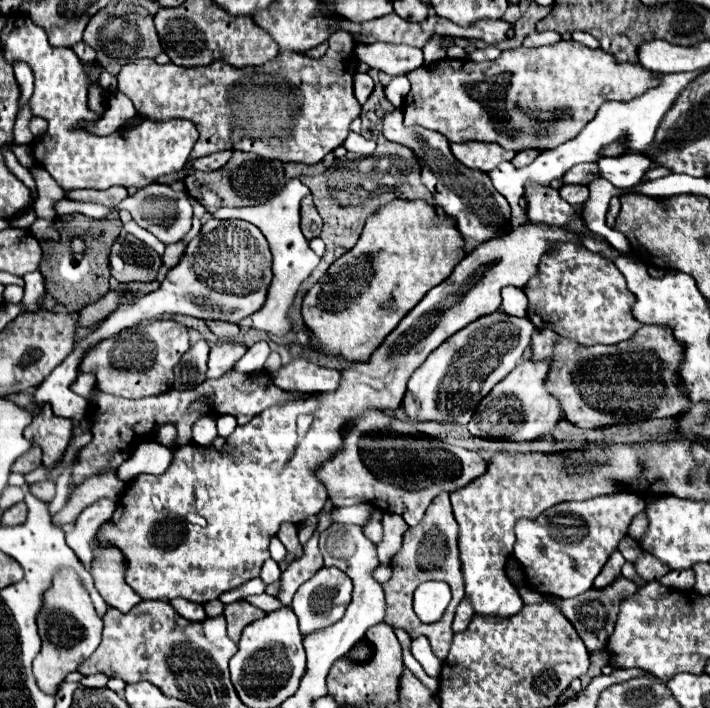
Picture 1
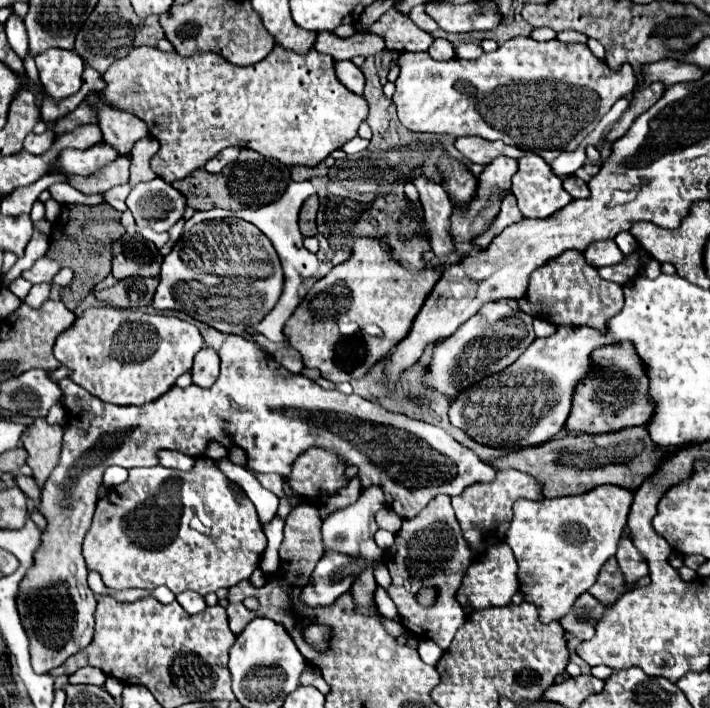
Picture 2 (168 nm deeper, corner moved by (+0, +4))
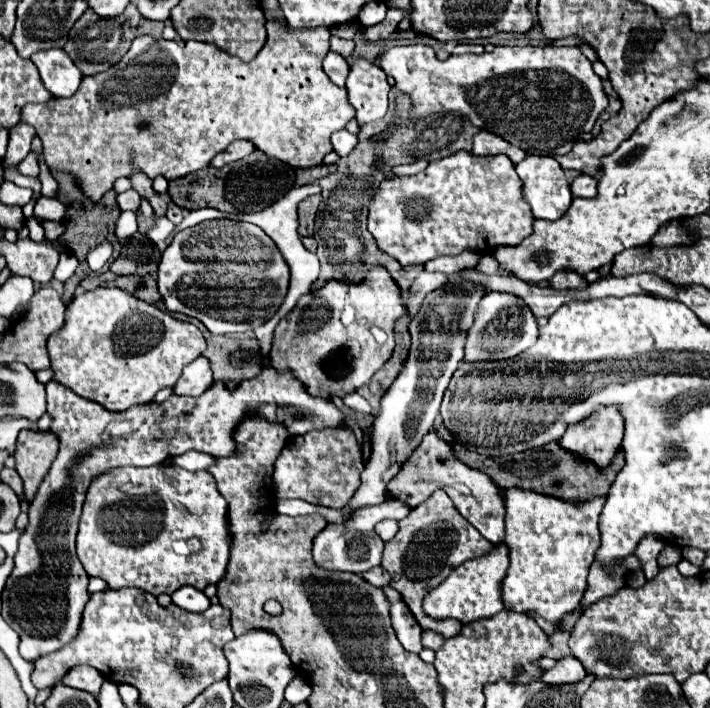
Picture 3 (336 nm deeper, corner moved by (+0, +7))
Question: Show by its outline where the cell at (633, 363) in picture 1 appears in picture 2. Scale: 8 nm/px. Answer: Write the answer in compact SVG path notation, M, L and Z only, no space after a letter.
M624 342L598 348L592 354L592 360L594 370L582 384L578 384L574 392L574 404L566 428L586 434L608 434L646 424L646 420L652 416L652 402L646 396L648 378L644 366L636 358L636 352L632 350L632 344Z

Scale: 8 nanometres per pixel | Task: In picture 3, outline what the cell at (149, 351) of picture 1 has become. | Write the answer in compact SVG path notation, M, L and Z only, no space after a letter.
M98 287L76 297L66 309L64 327L48 339L54 379L110 411L150 403L160 389L174 385L182 369L204 349L206 341L196 325L178 321L116 287Z

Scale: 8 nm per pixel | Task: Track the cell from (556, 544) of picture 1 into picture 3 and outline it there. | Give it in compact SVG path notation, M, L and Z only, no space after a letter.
M506 489L504 495L506 495L506 545L510 549L510 567L508 567L508 573L506 573L506 579L504 579L504 587L502 587L504 603L512 611L520 611L520 613L534 611L540 617L544 617L546 621L558 623L566 613L572 613L580 605L580 599L582 599L582 595L586 591L588 569L594 563L596 551L600 549L600 529L598 527L600 527L600 513L602 513L602 507L606 503L606 497L594 497L594 499L584 501L584 503L568 503L564 499L558 499L558 497L548 497L548 495L540 495L540 493L524 491L524 489Z

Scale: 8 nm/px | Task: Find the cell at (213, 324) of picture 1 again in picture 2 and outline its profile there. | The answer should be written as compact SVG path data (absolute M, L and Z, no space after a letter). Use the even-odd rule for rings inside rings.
M228 334L226 340L224 340L224 344L222 344L222 348L220 348L220 376L218 376L218 380L214 382L212 388L198 388L198 386L194 386L194 384L188 386L188 388L178 388L178 386L174 386L174 388L170 388L166 394L162 394L162 396L160 396L158 400L154 400L154 402L148 402L148 404L142 404L142 406L116 406L116 404L108 404L108 402L102 402L100 398L92 396L90 392L86 392L84 388L80 388L78 384L74 384L70 378L58 380L58 384L60 384L60 390L62 390L62 398L60 398L62 408L68 412L68 424L66 424L66 428L64 428L62 456L60 456L58 466L52 470L52 474L48 476L48 480L46 480L44 486L42 486L42 498L40 498L38 512L46 518L46 528L42 530L42 542L40 542L40 548L36 550L34 564L32 564L32 568L26 572L24 580L20 582L20 592L16 594L16 606L18 606L18 612L20 612L20 620L22 620L22 624L24 624L24 630L26 630L28 638L30 638L30 658L32 658L32 668L34 668L36 674L48 674L52 668L60 666L66 658L70 658L72 654L76 654L78 650L86 648L86 646L92 642L96 598L94 598L92 590L90 590L88 584L86 584L88 568L86 568L86 562L84 562L84 558L82 558L80 548L82 548L82 540L84 540L84 536L86 536L86 532L88 532L88 528L90 528L92 514L94 514L94 508L96 508L96 502L98 502L98 488L102 486L102 474L104 474L104 470L106 470L108 466L122 466L122 468L156 466L156 464L158 464L156 454L158 454L160 450L178 450L178 452L188 454L188 456L204 456L208 444L210 444L210 442L218 442L218 444L222 444L226 450L230 450L232 446L242 448L242 450L246 452L248 470L252 470L252 472L276 472L276 474L280 474L280 476L288 476L290 470L292 470L292 462L294 462L304 450L308 450L310 446L322 446L322 448L334 450L334 452L338 452L340 456L344 456L344 460L346 460L348 466L358 466L358 476L360 476L360 480L362 480L362 486L368 486L368 484L380 484L380 486L384 488L384 492L386 492L386 504L388 504L388 506L394 506L394 504L396 504L396 512L398 512L404 520L414 518L414 516L416 516L416 514L418 514L418 512L420 512L420 510L422 510L422 508L424 508L436 494L442 494L442 492L444 492L444 494L451 497L458 496L464 488L468 488L468 486L472 486L472 484L492 482L492 480L496 478L496 470L494 470L490 464L482 462L472 450L468 450L466 446L458 444L446 430L442 430L442 428L438 428L438 426L434 426L434 424L426 424L426 422L420 422L420 420L412 420L412 418L408 418L408 416L404 416L404 414L388 412L388 410L384 410L380 404L374 404L374 402L370 402L370 400L366 400L366 398L362 398L362 396L358 396L358 394L350 394L350 396L346 396L346 394L342 394L342 392L338 392L338 390L324 390L324 388L320 388L318 384L314 384L312 380L308 380L306 376L288 372L288 370L286 370L284 366L280 366L270 354L262 352L260 348L256 348L254 342L250 342L250 340L242 338L242 336L234 336L234 334ZM400 432L406 432L406 434L414 436L418 442L424 442L424 440L426 440L424 444L428 444L432 450L436 450L446 456L452 464L455 465L454 470L457 468L457 471L452 472L452 476L448 476L446 482L442 482L442 480L434 480L436 484L428 484L428 480L424 480L424 478L422 478L420 484L414 484L414 482L408 482L408 480L402 482L402 480L398 480L398 476L392 476L390 466L392 466L392 464L400 464L400 458L392 458L392 454L396 454L396 450L398 450L398 454L402 454L402 448L404 448L402 442L398 440Z

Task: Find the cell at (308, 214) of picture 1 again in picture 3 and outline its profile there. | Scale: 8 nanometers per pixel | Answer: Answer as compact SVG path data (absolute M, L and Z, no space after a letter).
M312 195L312 197L304 199L298 205L298 215L300 215L300 229L298 229L298 233L302 237L314 233L314 217L316 217L316 211L318 211L320 201L322 201L320 195Z

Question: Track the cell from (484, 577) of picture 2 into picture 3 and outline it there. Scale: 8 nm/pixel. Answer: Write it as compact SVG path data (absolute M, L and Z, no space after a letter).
M498 543L490 553L484 553L476 559L458 565L444 583L440 583L436 589L432 589L432 593L428 593L428 597L424 599L424 611L432 617L452 617L460 619L462 623L492 617L504 609L502 581L506 571L508 571L508 547L504 543Z

